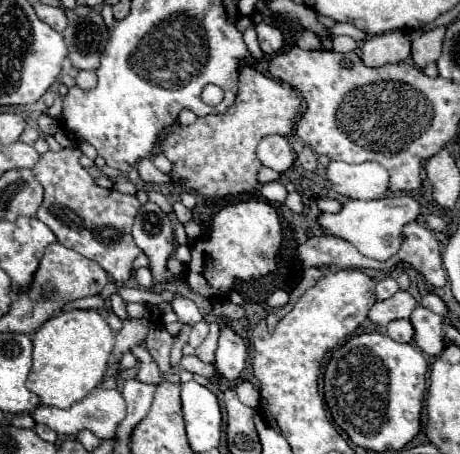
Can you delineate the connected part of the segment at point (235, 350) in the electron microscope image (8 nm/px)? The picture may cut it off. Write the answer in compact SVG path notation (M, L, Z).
M227 323L221 327L215 351L215 367L227 379L239 379L247 363L245 339Z

